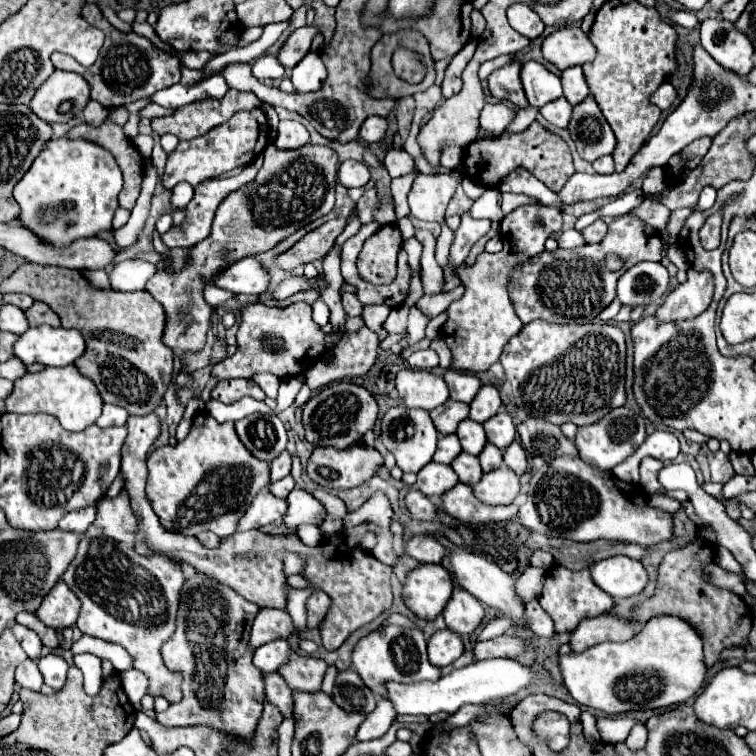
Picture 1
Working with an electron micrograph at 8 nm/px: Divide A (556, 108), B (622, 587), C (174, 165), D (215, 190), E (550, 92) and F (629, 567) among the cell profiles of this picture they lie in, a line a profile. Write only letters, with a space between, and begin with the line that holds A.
A
B F
C
D
E

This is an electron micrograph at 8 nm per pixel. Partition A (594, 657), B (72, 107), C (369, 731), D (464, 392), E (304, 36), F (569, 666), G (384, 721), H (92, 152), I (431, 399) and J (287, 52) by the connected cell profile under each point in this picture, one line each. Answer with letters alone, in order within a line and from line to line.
A F
B
C G
D
E J
H
I

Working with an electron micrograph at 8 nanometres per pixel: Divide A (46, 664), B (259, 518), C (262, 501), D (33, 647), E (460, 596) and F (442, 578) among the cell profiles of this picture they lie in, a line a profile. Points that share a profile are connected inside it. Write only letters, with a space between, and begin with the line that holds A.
A
B C
D
E
F

